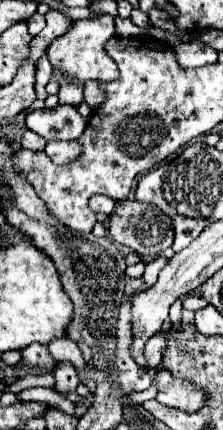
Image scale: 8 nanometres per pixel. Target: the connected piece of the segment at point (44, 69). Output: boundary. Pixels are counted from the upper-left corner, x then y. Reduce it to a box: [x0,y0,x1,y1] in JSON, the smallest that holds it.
[35,55,51,99]

